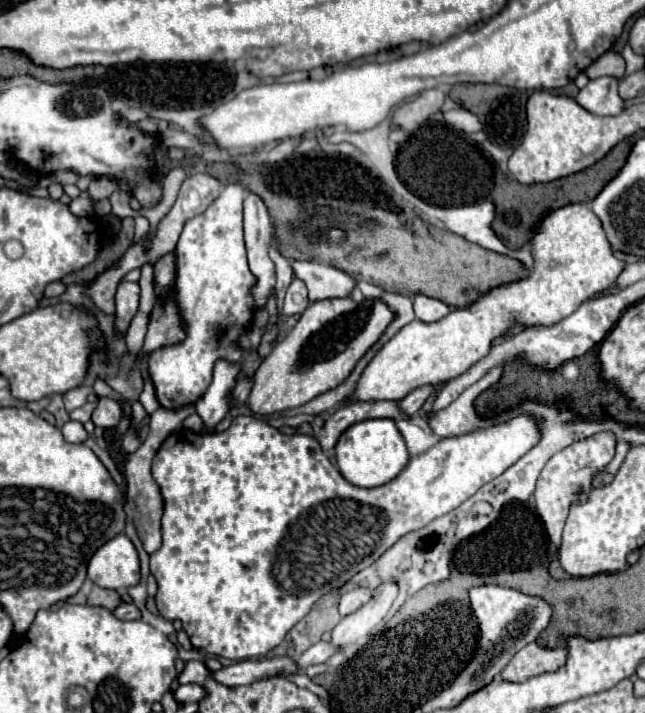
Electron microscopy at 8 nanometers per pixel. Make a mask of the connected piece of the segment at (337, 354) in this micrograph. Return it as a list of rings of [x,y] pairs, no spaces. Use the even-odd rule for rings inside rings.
[[[351,297],[321,299],[321,301],[311,303],[303,311],[303,315],[295,323],[295,327],[289,331],[289,335],[273,347],[269,357],[265,357],[265,361],[257,369],[255,381],[253,381],[249,399],[247,399],[249,409],[255,415],[273,415],[277,411],[299,407],[299,405],[315,399],[317,395],[321,395],[329,389],[335,389],[339,383],[343,383],[351,375],[357,361],[379,341],[379,337],[385,333],[387,325],[393,319],[395,319],[395,313],[381,299],[363,299],[361,305],[357,305]]]

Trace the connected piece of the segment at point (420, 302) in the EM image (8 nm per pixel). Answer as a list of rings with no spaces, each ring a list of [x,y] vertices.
[[[415,293],[413,295],[413,307],[415,307],[417,319],[419,321],[425,321],[425,323],[439,321],[439,319],[443,319],[451,311],[449,305],[445,305],[443,301],[433,299],[433,297],[427,297],[423,293]]]

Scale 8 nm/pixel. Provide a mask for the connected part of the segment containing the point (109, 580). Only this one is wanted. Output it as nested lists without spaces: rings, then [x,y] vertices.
[[[121,533],[101,545],[89,561],[87,577],[103,589],[127,589],[139,583],[139,557],[133,543]]]

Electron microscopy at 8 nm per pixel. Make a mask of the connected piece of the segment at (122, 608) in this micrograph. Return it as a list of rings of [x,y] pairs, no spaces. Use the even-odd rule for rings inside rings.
[[[121,603],[117,609],[113,609],[113,615],[117,617],[117,619],[121,619],[121,621],[127,621],[127,619],[139,619],[141,617],[141,613],[139,613],[139,609],[135,607],[135,605],[127,605],[127,603]]]

